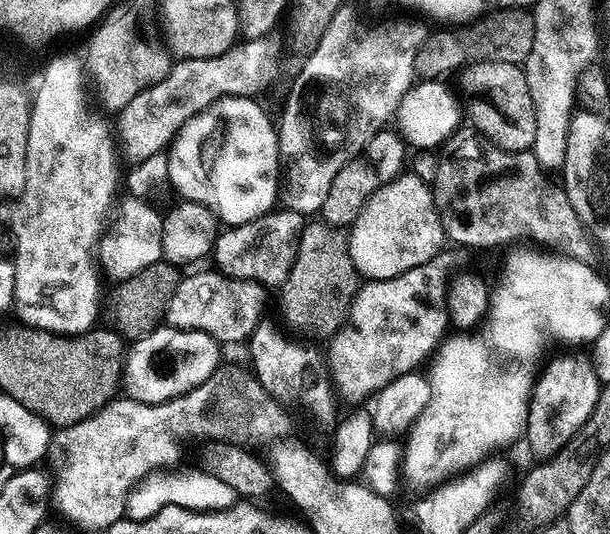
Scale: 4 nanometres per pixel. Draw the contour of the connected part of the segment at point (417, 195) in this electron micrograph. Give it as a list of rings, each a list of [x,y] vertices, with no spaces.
[[[412,172],[401,173],[372,192],[360,216],[348,227],[348,235],[352,264],[366,280],[400,276],[408,268],[430,262],[443,253],[442,242],[447,241],[431,187]]]

